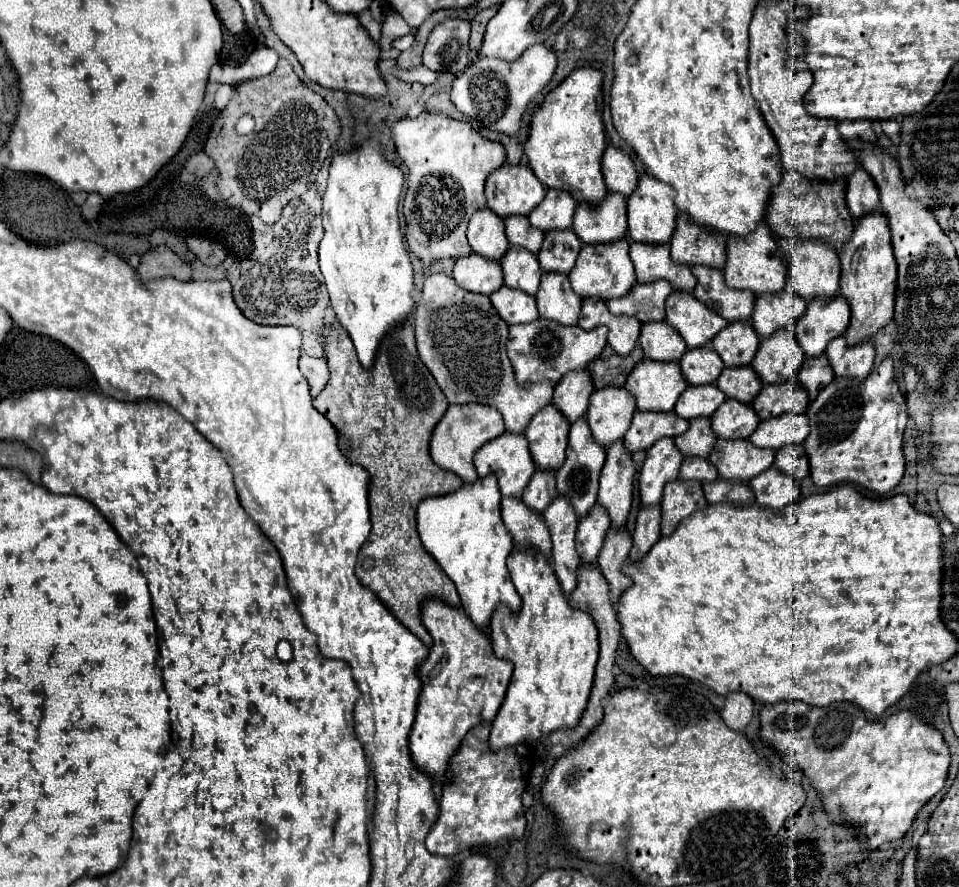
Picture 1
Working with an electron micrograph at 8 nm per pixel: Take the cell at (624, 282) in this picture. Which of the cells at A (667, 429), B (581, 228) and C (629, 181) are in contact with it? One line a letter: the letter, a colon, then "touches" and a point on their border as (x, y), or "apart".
A: apart
B: touches (606, 243)
C: apart

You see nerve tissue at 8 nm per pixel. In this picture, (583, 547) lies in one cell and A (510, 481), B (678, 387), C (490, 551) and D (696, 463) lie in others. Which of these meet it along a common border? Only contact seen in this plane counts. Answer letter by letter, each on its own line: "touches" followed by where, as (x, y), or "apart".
A: apart
B: apart
C: apart
D: apart

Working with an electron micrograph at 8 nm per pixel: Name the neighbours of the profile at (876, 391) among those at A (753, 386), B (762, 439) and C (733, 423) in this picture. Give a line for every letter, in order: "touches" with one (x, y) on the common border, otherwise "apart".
A: apart
B: touches (809, 427)
C: apart

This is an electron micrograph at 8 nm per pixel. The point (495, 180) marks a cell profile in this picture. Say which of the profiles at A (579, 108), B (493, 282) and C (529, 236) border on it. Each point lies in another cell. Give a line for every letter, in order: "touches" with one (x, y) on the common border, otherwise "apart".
A: touches (534, 173)
B: apart
C: touches (515, 215)

